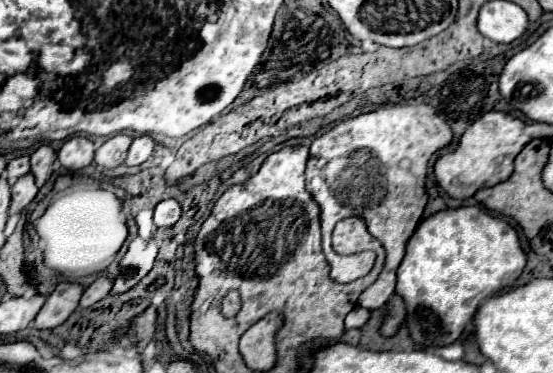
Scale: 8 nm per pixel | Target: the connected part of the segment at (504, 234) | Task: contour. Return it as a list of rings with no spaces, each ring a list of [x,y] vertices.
[[[481,207],[447,209],[423,219],[415,229],[413,239],[407,243],[407,255],[399,265],[395,287],[395,293],[399,293],[407,309],[405,327],[409,329],[409,337],[419,345],[419,349],[429,353],[455,343],[487,295],[491,297],[493,293],[509,289],[521,277],[525,263],[527,253],[521,247],[517,231],[503,219],[485,213]]]

